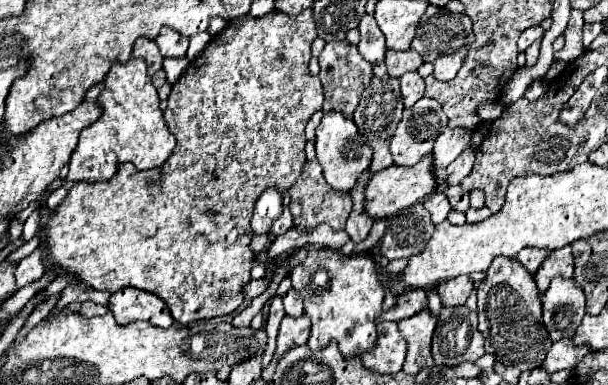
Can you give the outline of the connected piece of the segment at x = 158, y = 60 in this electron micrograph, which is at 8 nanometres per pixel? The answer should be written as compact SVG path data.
M137 39L135 47L133 47L133 57L141 57L147 61L147 73L149 75L155 75L163 63L163 57L159 53L157 43L151 39Z

